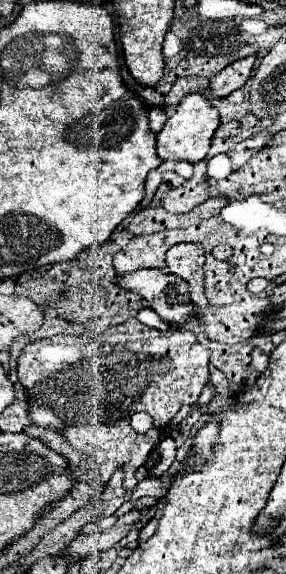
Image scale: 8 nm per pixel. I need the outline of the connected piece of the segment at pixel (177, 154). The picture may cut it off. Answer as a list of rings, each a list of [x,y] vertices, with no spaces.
[[[190,93],[186,95],[180,105],[174,109],[174,113],[170,113],[168,121],[164,123],[164,129],[158,133],[158,141],[156,141],[156,151],[158,157],[162,161],[188,161],[188,163],[198,163],[208,155],[210,149],[210,141],[214,131],[220,125],[220,115],[218,109],[210,105],[210,101],[198,93]]]

